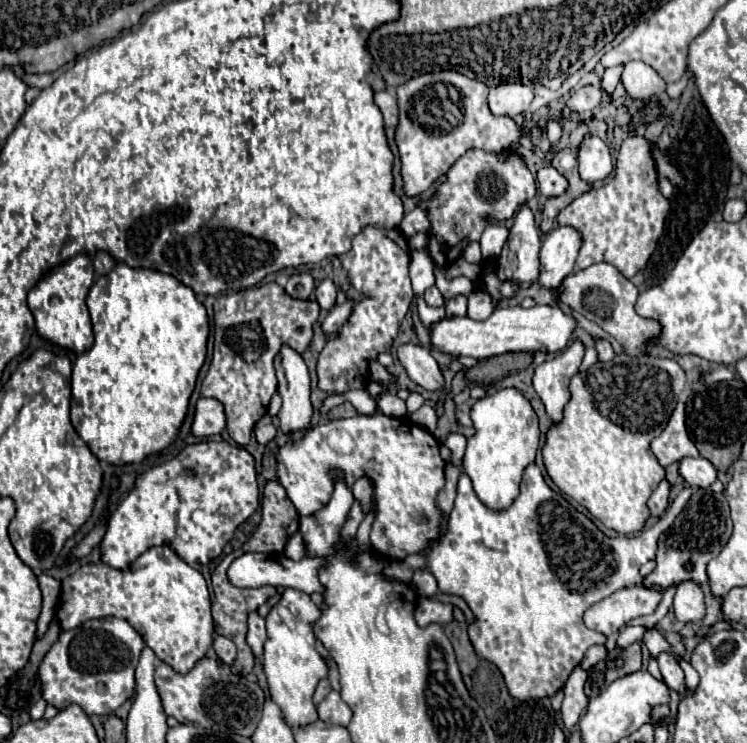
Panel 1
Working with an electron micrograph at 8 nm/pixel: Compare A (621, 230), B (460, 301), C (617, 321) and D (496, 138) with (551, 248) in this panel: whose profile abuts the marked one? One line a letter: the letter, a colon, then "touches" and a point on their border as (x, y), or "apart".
A: touches (581, 239)
B: apart
C: touches (564, 277)
D: apart

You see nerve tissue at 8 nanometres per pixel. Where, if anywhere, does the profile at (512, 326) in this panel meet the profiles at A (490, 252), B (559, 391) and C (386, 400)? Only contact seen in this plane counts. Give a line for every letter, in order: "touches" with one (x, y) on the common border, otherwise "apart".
A: apart
B: touches (566, 346)
C: apart

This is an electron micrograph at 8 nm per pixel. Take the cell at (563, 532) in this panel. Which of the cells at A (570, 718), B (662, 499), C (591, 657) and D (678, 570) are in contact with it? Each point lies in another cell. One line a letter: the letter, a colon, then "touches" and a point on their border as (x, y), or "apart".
A: touches (569, 675)
B: touches (663, 513)
C: touches (588, 650)
D: touches (673, 521)

